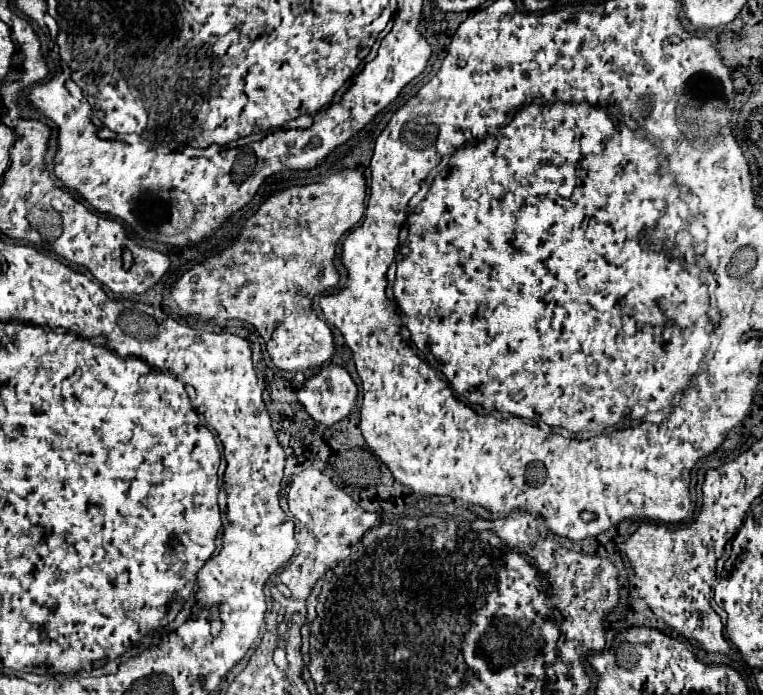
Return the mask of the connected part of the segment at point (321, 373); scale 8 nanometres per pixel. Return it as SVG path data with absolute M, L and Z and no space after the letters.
M332 363L322 365L312 377L308 377L304 381L304 385L300 389L296 389L298 403L306 409L306 413L314 421L318 421L318 423L322 423L326 427L332 427L334 423L348 417L348 413L352 411L352 407L356 403L356 395L358 395L358 389L356 389L356 383L352 381L350 373L344 367L332 365Z

